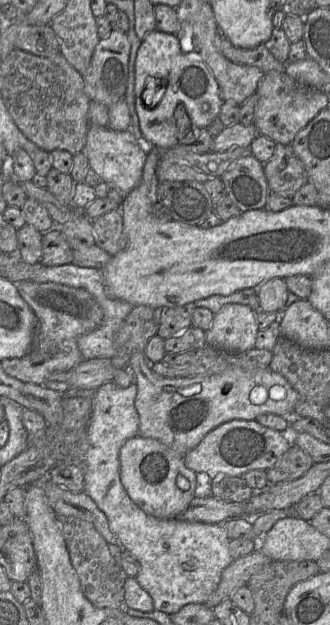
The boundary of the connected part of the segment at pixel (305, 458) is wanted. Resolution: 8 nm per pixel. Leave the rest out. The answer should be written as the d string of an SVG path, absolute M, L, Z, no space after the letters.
M296 445L278 458L273 467L266 470L269 484L295 480L303 476L314 464L312 458Z

